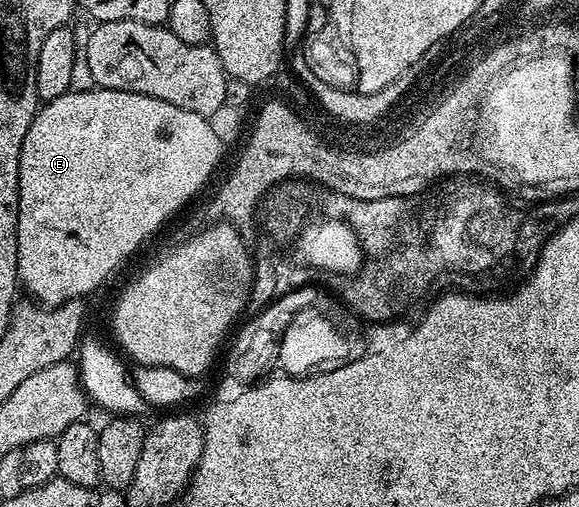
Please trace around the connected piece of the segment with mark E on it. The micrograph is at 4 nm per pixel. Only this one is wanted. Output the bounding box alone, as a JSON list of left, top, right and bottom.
[18,88,222,308]

